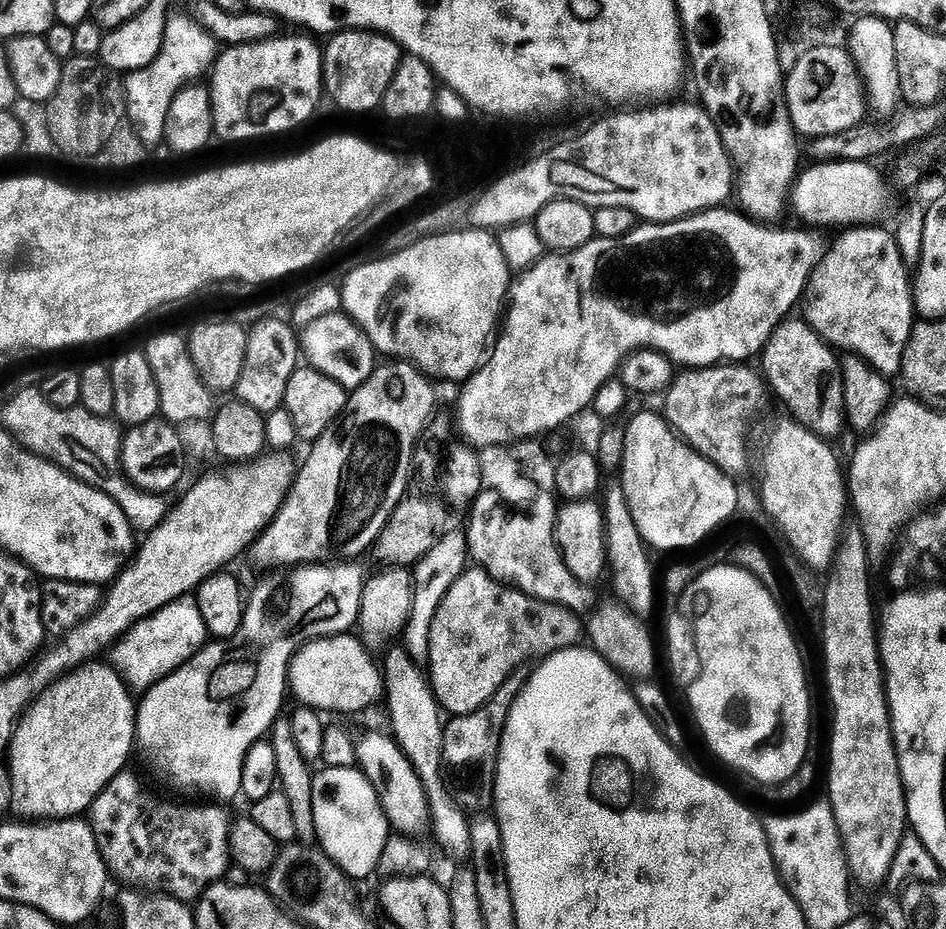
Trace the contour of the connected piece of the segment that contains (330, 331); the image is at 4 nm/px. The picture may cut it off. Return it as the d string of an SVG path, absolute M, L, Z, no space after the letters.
M334 312L303 325L298 339L307 363L322 374L326 374L326 378L334 378L334 382L338 382L346 389L354 390L365 384L378 367L376 349L364 331L347 314Z

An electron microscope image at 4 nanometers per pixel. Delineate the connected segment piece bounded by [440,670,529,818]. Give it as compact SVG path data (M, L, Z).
M518 670L498 686L494 698L470 714L453 716L445 723L445 739L442 742L440 773L446 786L446 794L454 798L461 811L472 818L479 818L493 807L496 799L496 763L500 757L500 738L506 730L512 704L528 684L529 673Z

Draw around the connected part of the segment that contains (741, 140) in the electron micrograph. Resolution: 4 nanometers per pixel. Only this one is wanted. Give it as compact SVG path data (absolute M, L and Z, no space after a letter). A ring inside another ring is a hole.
M754 114L750 120L724 120L720 140L734 169L734 196L740 199L739 207L757 222L776 222L772 220L789 207L790 193L801 167L795 126L784 124L784 120L771 120L768 114Z

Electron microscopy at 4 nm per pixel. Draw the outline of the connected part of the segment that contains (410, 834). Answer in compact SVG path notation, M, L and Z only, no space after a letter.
M369 732L361 736L356 746L358 767L380 795L380 805L391 831L407 838L420 838L416 836L429 831L430 813L426 790L414 766L391 735L384 732Z

